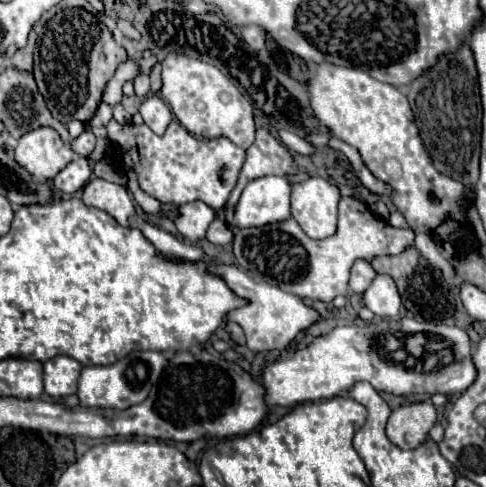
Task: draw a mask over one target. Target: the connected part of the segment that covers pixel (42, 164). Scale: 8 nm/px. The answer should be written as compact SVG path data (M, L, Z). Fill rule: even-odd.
M37 128L19 138L15 162L37 180L53 180L73 160L73 154L53 128Z

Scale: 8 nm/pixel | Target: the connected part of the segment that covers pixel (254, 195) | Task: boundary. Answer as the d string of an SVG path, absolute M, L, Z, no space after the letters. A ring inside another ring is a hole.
M261 176L251 180L235 206L235 226L251 228L287 220L291 184L283 176Z

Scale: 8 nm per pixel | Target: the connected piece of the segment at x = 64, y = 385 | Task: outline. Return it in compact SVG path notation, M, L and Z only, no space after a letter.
M55 356L43 364L43 390L51 398L63 398L77 392L81 364L69 356Z

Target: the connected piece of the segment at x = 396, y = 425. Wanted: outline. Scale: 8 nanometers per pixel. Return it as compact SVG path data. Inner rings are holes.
M431 402L399 406L389 416L387 436L395 446L403 450L417 448L427 440L427 434L435 426L435 420L437 412Z

